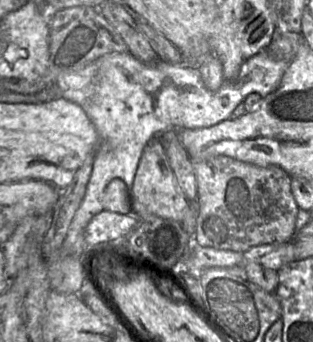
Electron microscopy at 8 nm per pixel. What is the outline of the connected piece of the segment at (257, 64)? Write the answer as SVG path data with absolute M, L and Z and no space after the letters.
M262 51L242 64L236 80L225 80L216 91L210 91L205 87L201 72L195 65L176 65L162 60L148 65L129 52L107 54L78 71L61 74L55 81L55 85L61 91L61 97L78 104L84 110L97 130L100 142L84 197L71 220L70 228L60 249L60 255L77 257L84 254L86 250L84 231L91 219L103 210L102 193L105 187L111 180L118 178L126 184L130 193L143 150L155 136L169 129L208 128L230 119L233 110L243 103L249 94L257 93L261 97L265 97L275 91L288 66L289 62L275 60Z

